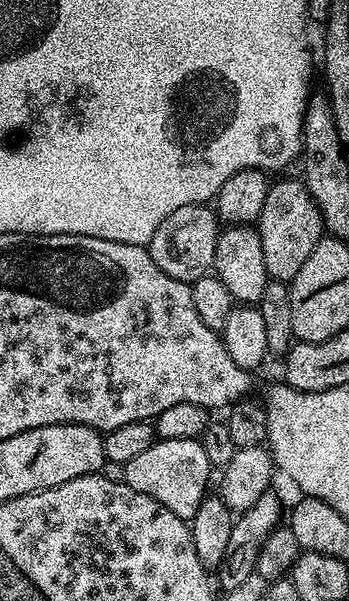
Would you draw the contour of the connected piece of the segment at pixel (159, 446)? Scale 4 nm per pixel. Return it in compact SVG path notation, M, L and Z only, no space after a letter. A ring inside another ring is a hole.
M160 439L150 449L138 453L138 457L130 457L130 461L122 464L122 471L122 482L130 485L130 489L154 497L158 505L166 505L179 519L191 521L209 494L208 478L214 472L214 464L208 460L200 439Z

